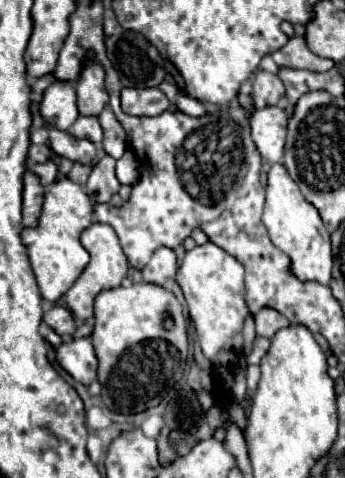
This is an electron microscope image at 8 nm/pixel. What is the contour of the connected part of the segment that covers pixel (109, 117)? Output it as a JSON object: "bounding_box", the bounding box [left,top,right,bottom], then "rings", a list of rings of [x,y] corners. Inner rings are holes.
{"bounding_box":[99,104,127,160],"rings":[[[109,104],[105,106],[105,110],[101,112],[99,116],[99,122],[101,122],[101,128],[103,128],[103,150],[119,160],[127,148],[127,136],[125,136],[125,130],[123,126],[117,122],[117,118],[113,116],[113,110],[109,108]]]}

